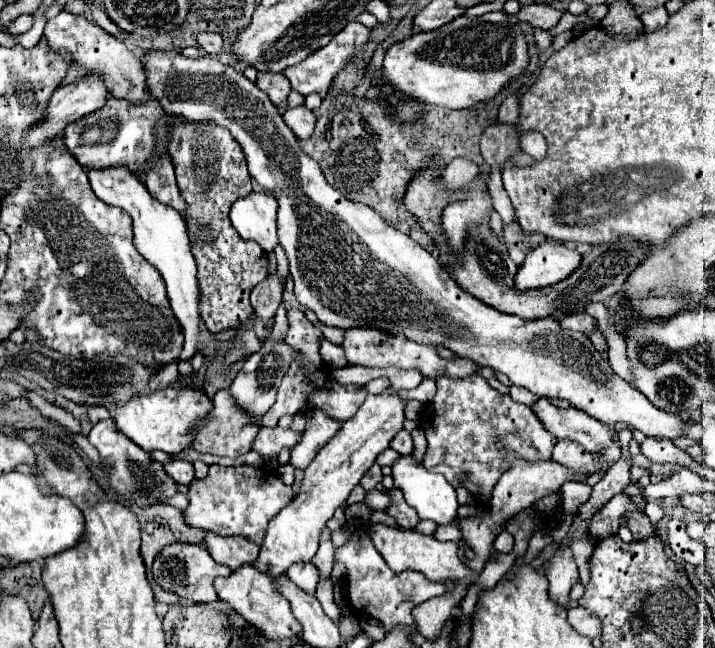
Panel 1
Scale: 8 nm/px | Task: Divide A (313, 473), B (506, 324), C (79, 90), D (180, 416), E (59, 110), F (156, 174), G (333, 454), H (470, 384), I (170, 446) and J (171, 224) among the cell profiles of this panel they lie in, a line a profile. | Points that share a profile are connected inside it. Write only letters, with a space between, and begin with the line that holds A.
A G
B
C E
D I
F
H
J

